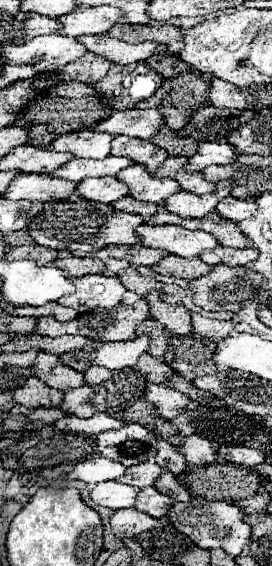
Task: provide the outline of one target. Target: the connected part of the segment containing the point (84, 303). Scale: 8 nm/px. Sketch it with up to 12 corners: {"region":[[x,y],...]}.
{"region":[[115,276],[73,278],[75,292],[57,300],[77,314],[113,308],[125,286]]}

